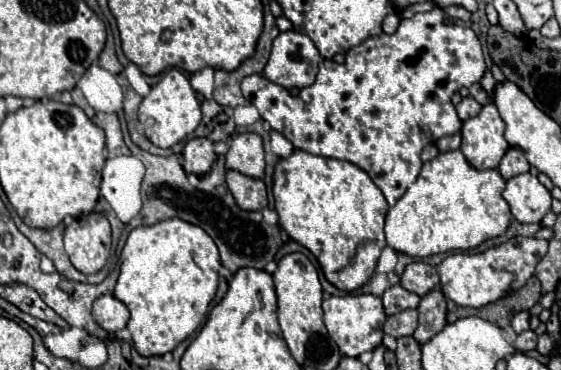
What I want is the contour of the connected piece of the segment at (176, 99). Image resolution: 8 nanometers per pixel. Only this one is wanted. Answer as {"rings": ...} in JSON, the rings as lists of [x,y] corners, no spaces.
{"rings":[[[176,68],[166,70],[162,74],[162,80],[152,86],[148,96],[142,98],[138,120],[142,122],[148,140],[160,148],[170,148],[192,134],[200,124],[200,100],[188,82],[188,76]]]}

